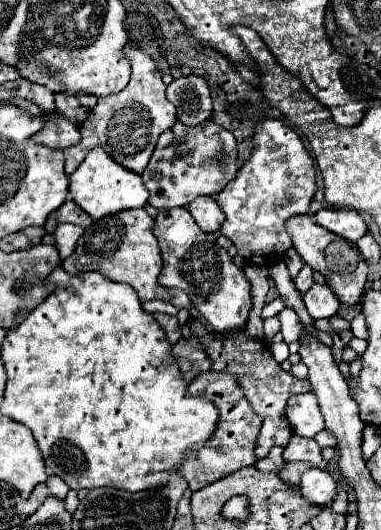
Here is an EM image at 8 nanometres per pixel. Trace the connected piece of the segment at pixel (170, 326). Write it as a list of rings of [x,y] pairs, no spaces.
[[[154,313],[154,319],[158,321],[158,325],[164,329],[170,345],[174,345],[182,333],[180,333],[180,325],[178,325],[178,319],[172,317],[172,315],[166,315],[166,313]]]

